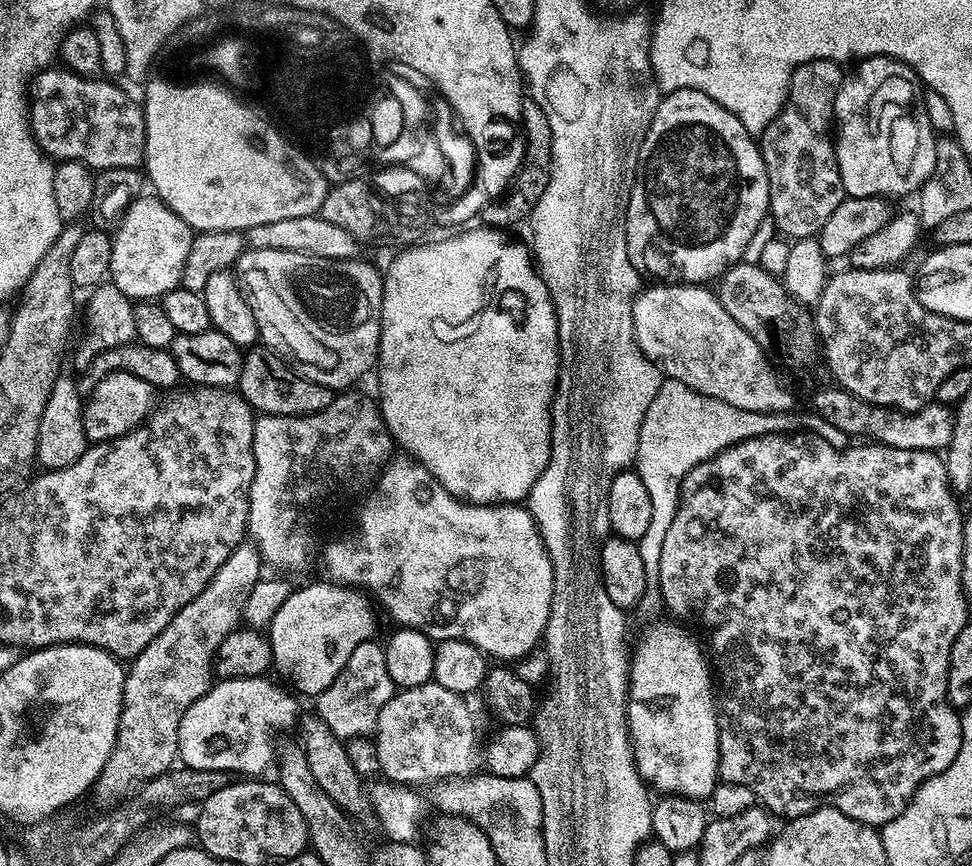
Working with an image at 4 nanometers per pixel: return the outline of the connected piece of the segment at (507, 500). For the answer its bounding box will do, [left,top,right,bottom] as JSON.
[380,226,560,504]

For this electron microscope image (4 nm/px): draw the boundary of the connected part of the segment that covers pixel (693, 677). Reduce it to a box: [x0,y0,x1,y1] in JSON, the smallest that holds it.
[628,624,720,797]

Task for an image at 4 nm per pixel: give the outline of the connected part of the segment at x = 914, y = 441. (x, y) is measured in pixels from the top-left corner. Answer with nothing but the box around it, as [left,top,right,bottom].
[811,386,954,452]

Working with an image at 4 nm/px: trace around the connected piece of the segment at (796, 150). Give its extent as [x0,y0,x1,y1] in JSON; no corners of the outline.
[758,60,846,241]

